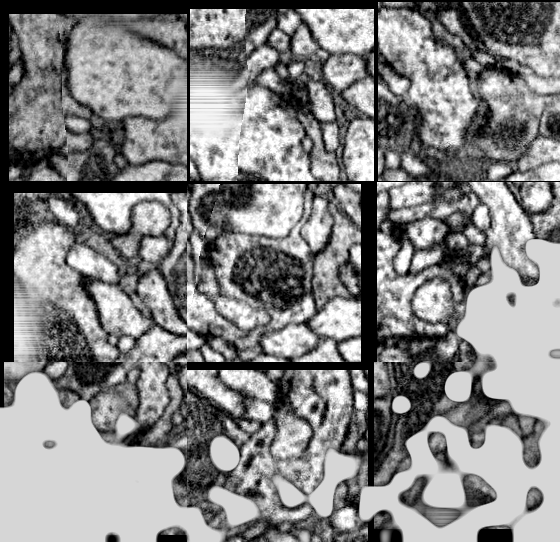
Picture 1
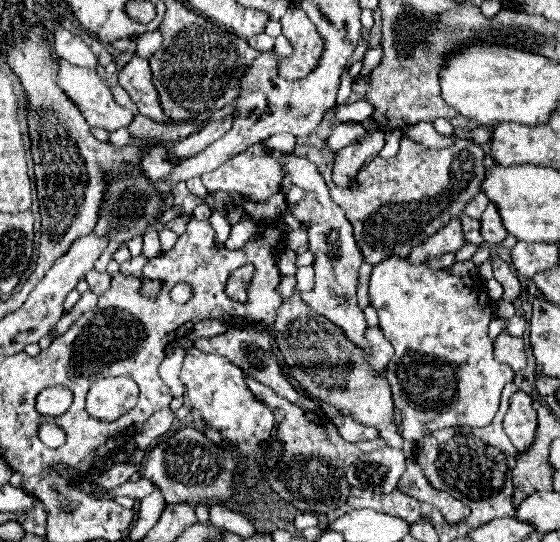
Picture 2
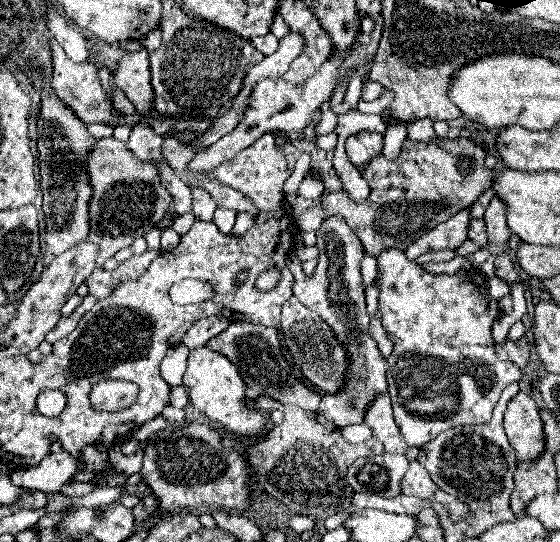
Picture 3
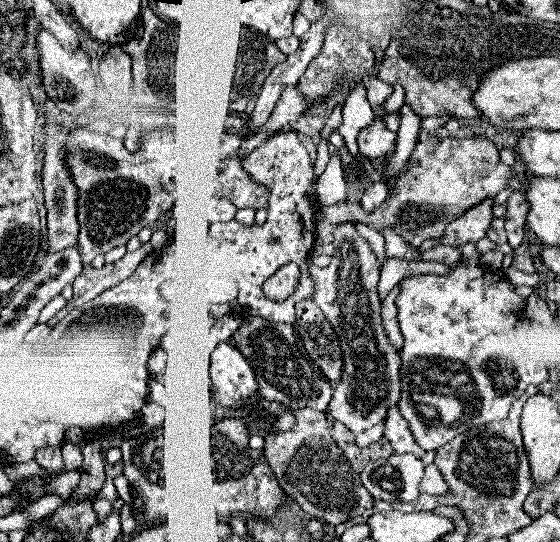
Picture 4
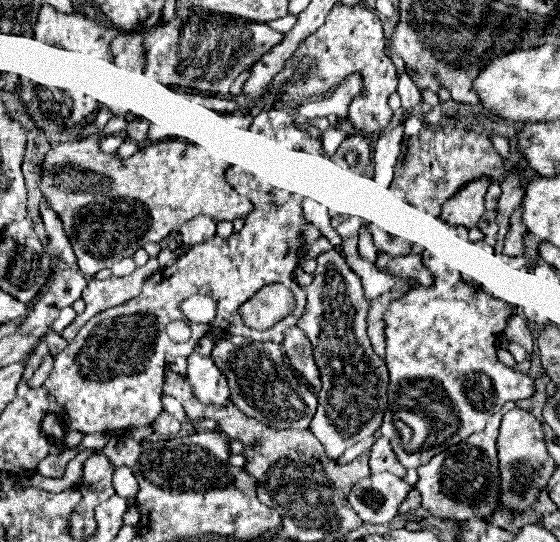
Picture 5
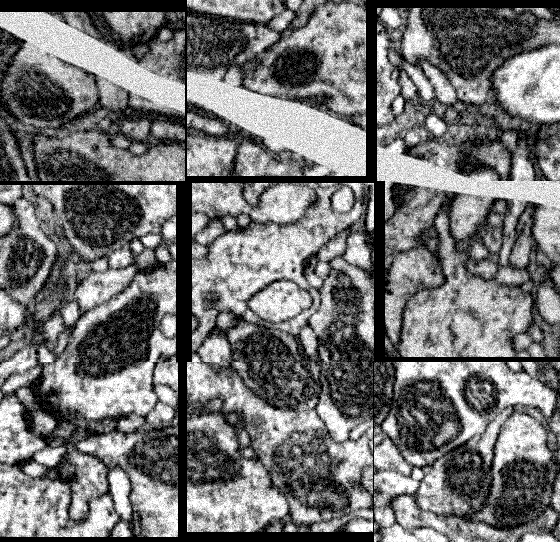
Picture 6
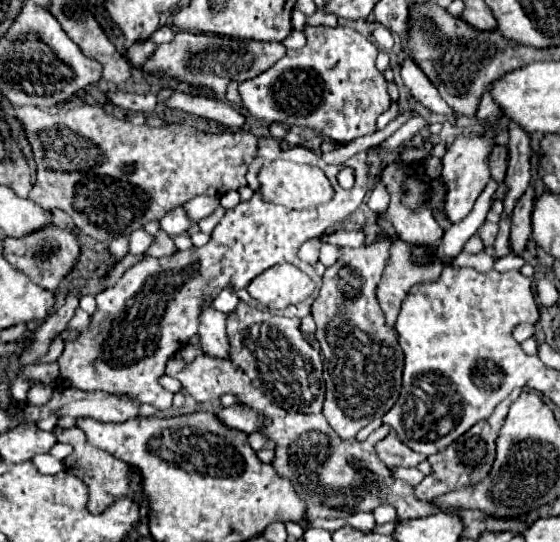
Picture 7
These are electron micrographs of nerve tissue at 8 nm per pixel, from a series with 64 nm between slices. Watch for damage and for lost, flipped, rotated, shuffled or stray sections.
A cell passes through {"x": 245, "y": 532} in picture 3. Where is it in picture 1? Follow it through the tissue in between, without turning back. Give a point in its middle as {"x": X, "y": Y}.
{"x": 416, "y": 168}

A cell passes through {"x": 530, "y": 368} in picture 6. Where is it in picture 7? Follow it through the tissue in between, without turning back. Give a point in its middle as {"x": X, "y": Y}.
{"x": 554, "y": 359}

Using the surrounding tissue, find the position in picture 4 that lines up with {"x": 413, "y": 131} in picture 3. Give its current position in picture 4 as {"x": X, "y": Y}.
{"x": 424, "y": 131}

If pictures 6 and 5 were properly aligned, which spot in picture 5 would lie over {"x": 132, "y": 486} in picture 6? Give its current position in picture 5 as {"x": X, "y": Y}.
{"x": 141, "y": 491}

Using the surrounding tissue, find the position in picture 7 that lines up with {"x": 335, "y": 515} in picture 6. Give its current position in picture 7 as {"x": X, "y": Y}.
{"x": 338, "y": 518}

